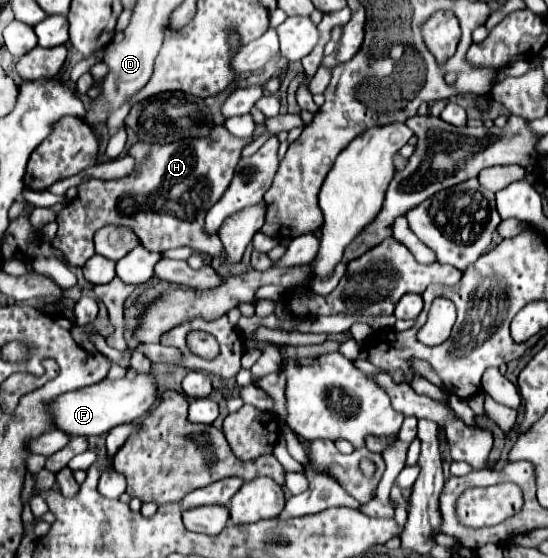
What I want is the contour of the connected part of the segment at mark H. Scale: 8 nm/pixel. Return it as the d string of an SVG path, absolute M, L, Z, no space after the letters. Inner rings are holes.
M284 114L284 116L266 118L264 124L256 124L254 134L248 136L248 138L236 138L224 126L214 126L210 130L210 136L214 136L214 138L210 138L210 136L206 136L206 138L186 138L186 140L178 140L178 142L170 142L170 144L136 142L128 150L128 156L132 156L136 160L132 174L128 174L128 178L118 178L118 180L88 180L88 182L82 182L78 186L78 196L72 202L68 202L64 206L64 210L56 216L58 232L52 240L52 244L56 246L56 250L60 250L68 258L70 266L84 266L86 260L94 256L94 242L92 242L94 232L100 230L106 224L122 224L122 226L132 228L134 234L140 238L142 246L148 248L150 252L162 254L170 248L192 246L194 250L202 250L202 252L208 252L210 256L218 258L224 248L222 248L220 238L212 238L212 234L204 234L204 216L226 192L226 188L228 188L228 184L234 176L234 168L240 160L240 152L250 142L254 142L258 136L262 136L264 132L278 134L280 130L292 130L296 126L300 126L300 128L304 126L300 114Z

